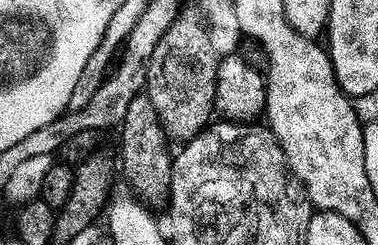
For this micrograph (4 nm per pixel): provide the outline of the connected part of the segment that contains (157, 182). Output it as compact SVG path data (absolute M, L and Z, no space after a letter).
M145 95L135 97L126 107L126 115L119 126L120 132L120 157L124 160L124 177L133 194L148 207L157 211L169 204L170 186L172 184L173 154L168 154L170 141L165 136L159 117L151 101Z

